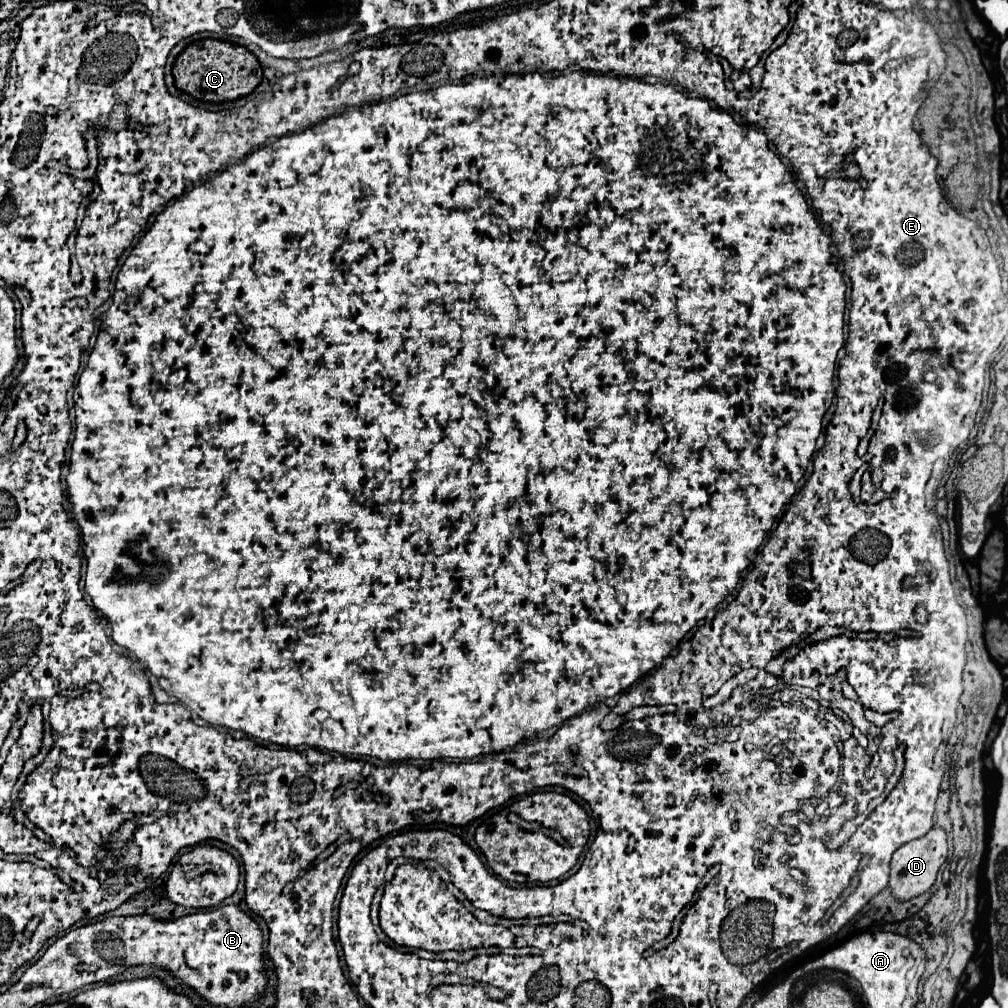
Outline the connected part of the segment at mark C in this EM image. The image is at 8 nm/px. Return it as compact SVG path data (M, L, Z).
M205 38L205 40L191 42L177 56L175 66L173 66L173 76L175 76L177 88L187 92L195 100L229 102L229 100L237 100L237 98L251 94L263 78L263 68L257 56L249 52L245 46Z

